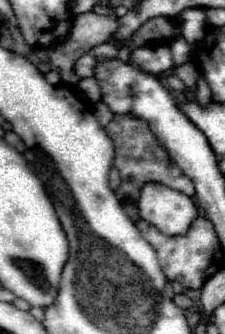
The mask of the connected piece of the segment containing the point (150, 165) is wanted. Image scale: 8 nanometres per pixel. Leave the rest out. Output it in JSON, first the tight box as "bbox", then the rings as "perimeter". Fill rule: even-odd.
{"bbox":[105,116,195,202],"perimeter":[[[115,116],[105,126],[105,132],[109,134],[109,138],[115,144],[115,166],[121,172],[121,186],[117,190],[119,200],[133,200],[135,202],[139,198],[141,186],[147,184],[147,182],[165,184],[165,186],[169,186],[173,190],[179,190],[187,196],[195,194],[193,182],[175,166],[175,162],[161,148],[161,144],[151,134],[151,130],[147,128],[145,122],[139,122],[137,118],[131,118],[131,116]]]}

